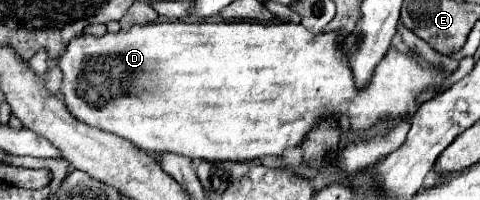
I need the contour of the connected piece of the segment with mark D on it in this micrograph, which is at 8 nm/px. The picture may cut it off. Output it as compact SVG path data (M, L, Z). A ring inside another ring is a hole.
M153 22L147 26L133 26L131 30L121 30L117 34L105 34L101 38L83 34L81 38L75 38L69 42L67 52L63 58L59 58L59 68L63 72L63 100L69 112L95 128L101 128L105 132L119 134L121 138L127 138L137 148L145 152L173 152L181 154L193 160L255 160L263 156L283 156L285 148L293 148L303 144L303 138L307 138L307 130L315 126L315 118L319 114L335 114L335 120L341 116L347 116L349 130L363 132L379 122L393 122L393 120L405 120L411 118L417 108L421 106L417 102L417 96L429 88L439 90L447 78L451 76L445 72L443 66L423 66L421 56L413 50L401 52L397 48L389 48L385 58L375 68L375 74L371 76L371 82L363 86L363 90L355 90L355 78L351 74L351 62L347 62L347 52L343 50L343 42L337 42L339 34L311 34L303 24L291 24L291 22Z

